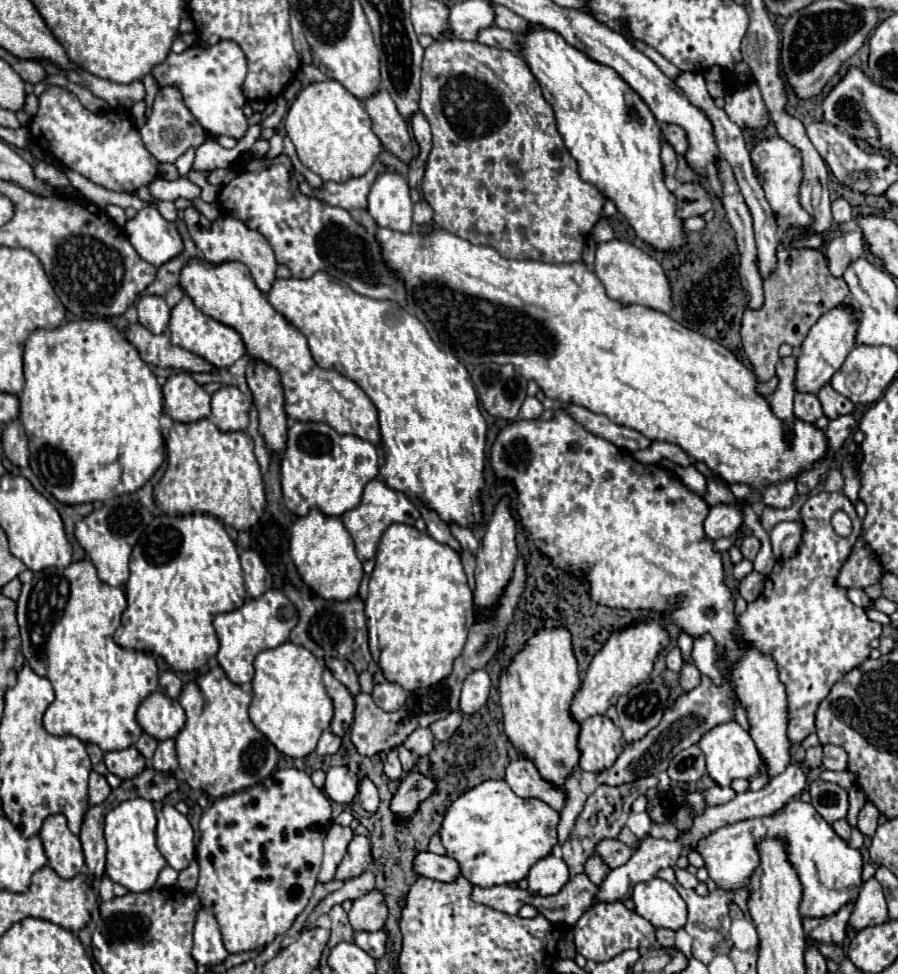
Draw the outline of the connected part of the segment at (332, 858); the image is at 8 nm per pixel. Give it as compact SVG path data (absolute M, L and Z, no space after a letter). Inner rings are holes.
M336 823L330 827L330 833L324 839L324 859L322 859L322 867L318 873L318 883L328 883L334 879L336 867L344 859L346 847L352 837L354 833L350 827L342 827Z

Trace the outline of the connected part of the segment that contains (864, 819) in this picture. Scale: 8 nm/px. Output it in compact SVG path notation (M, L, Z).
M866 803L862 809L860 809L860 815L858 815L858 831L864 835L864 837L872 837L876 827L878 827L878 809L870 803Z

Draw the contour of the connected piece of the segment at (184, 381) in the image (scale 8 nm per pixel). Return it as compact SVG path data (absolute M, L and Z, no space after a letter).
M188 373L172 375L162 387L164 411L180 423L194 423L210 415L210 395Z

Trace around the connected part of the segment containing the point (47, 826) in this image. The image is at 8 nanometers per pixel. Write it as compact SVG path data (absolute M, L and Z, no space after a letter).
M52 815L44 821L40 839L44 843L48 867L56 871L62 879L72 879L74 875L84 871L80 839L70 833L62 815Z

